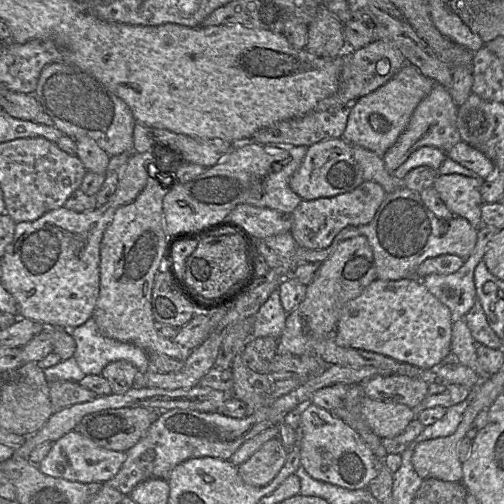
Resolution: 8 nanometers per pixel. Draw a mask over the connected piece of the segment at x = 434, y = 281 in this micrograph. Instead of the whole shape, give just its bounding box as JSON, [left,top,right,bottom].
[421,224,502,321]

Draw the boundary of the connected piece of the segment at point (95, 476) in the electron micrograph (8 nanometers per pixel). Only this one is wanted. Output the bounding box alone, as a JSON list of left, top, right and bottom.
[38,430,125,483]

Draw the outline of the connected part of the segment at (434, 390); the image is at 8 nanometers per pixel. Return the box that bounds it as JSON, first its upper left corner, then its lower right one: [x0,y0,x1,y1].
[413,382,471,416]

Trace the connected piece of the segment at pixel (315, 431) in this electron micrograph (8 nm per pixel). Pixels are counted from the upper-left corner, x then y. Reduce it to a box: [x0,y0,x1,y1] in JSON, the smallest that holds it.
[301,404,378,490]

